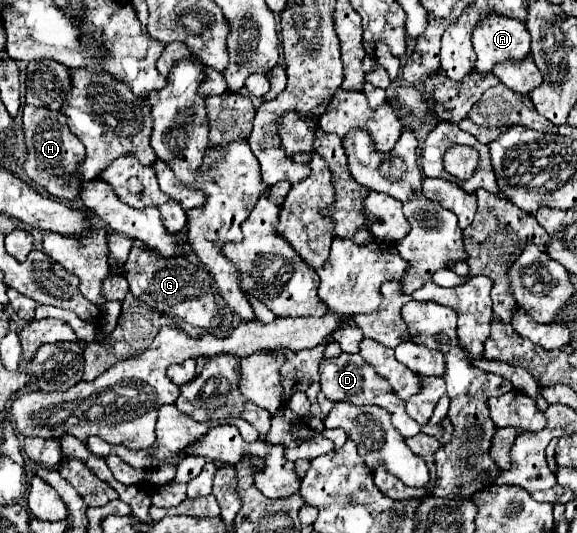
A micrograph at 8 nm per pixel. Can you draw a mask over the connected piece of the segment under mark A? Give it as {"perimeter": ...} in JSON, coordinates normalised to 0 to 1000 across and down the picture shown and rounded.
{"perimeter":[[[841,32],[820,58],[827,99],[823,133],[844,137],[872,114],[906,114],[917,103],[917,58],[906,39],[879,32]]]}

